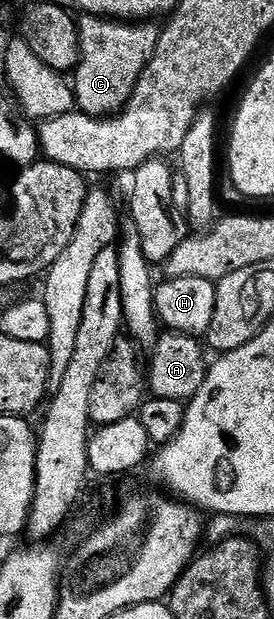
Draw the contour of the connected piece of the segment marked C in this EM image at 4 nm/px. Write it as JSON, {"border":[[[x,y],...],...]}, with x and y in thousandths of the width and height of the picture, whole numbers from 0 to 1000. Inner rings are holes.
{"border":[[[307,26],[285,36],[292,45],[292,102],[274,110],[270,150],[288,183],[405,187],[453,176],[504,136],[533,103],[555,95],[562,78],[584,63],[588,44],[569,39],[485,39],[467,32],[398,32],[380,26]]]}

